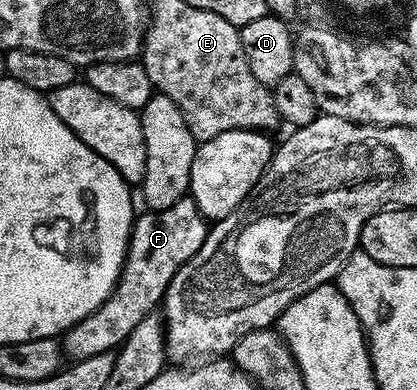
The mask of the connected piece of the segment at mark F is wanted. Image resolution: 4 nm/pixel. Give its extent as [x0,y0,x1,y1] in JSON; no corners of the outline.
[62,197,210,360]

